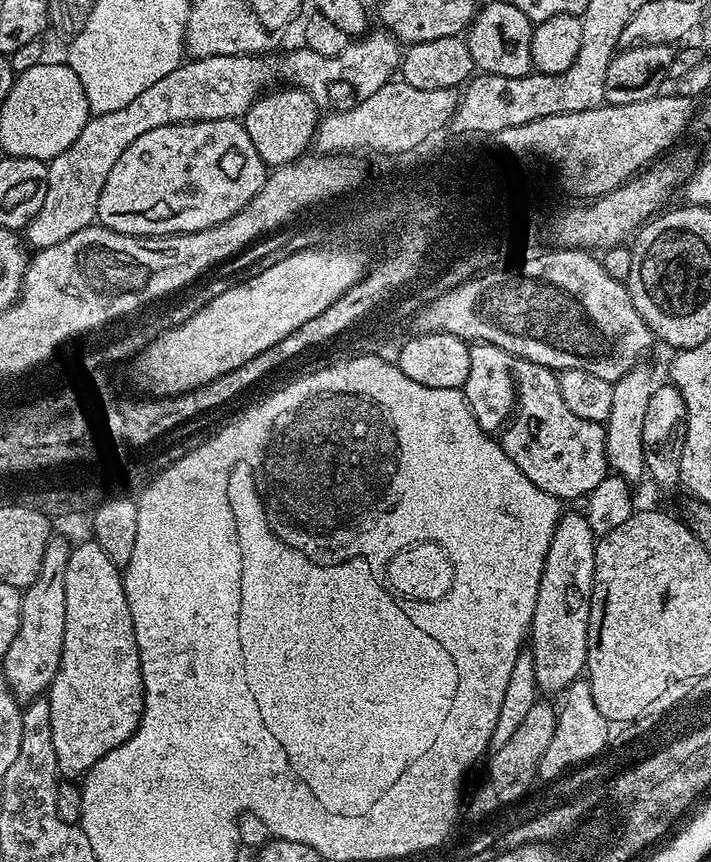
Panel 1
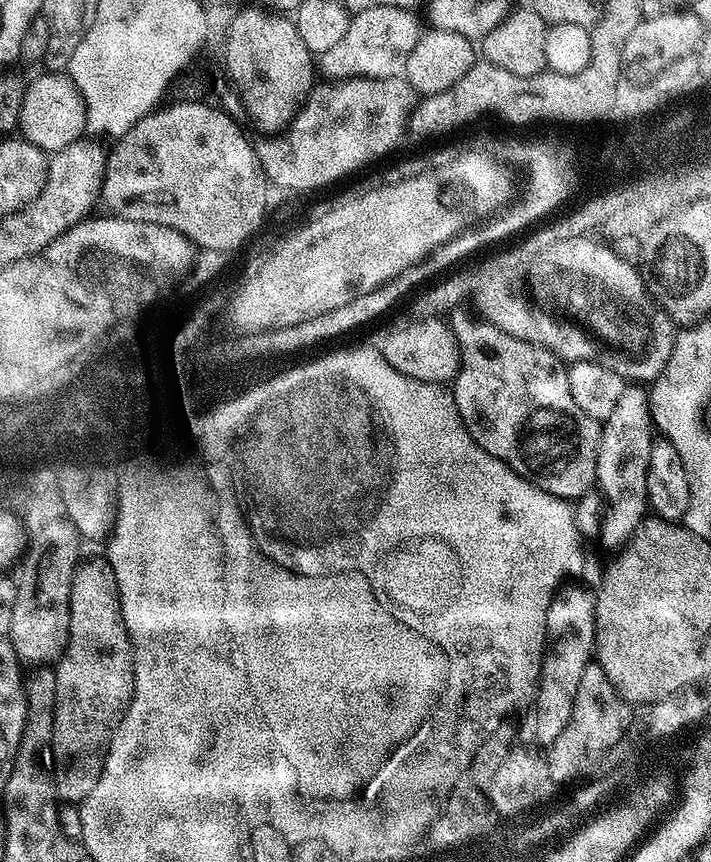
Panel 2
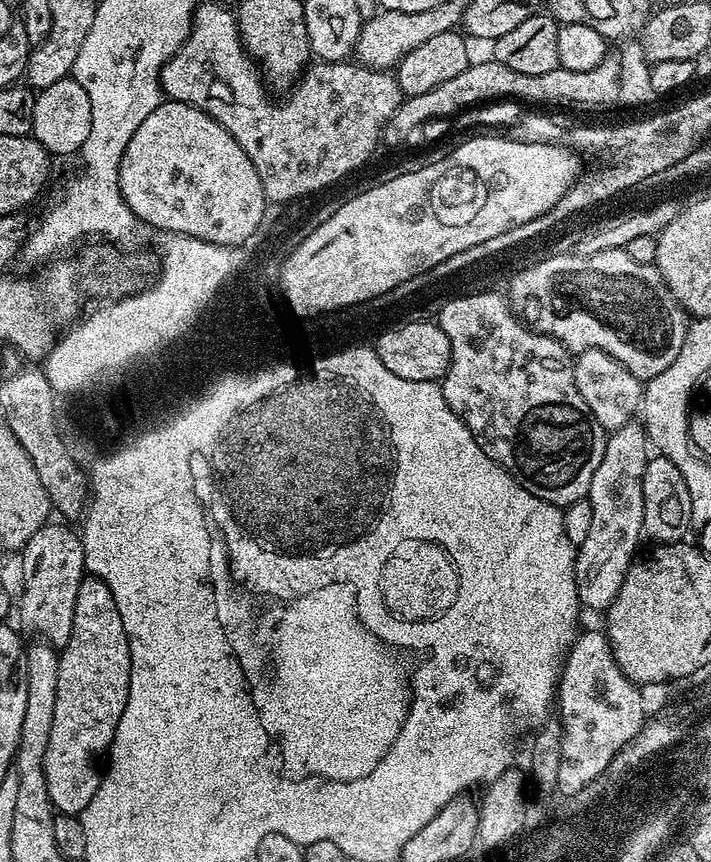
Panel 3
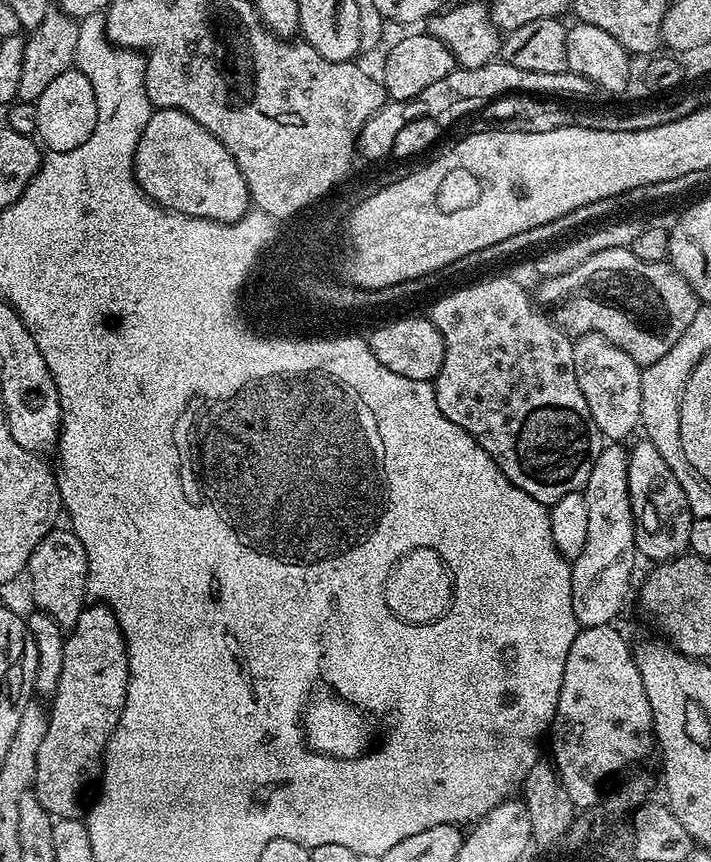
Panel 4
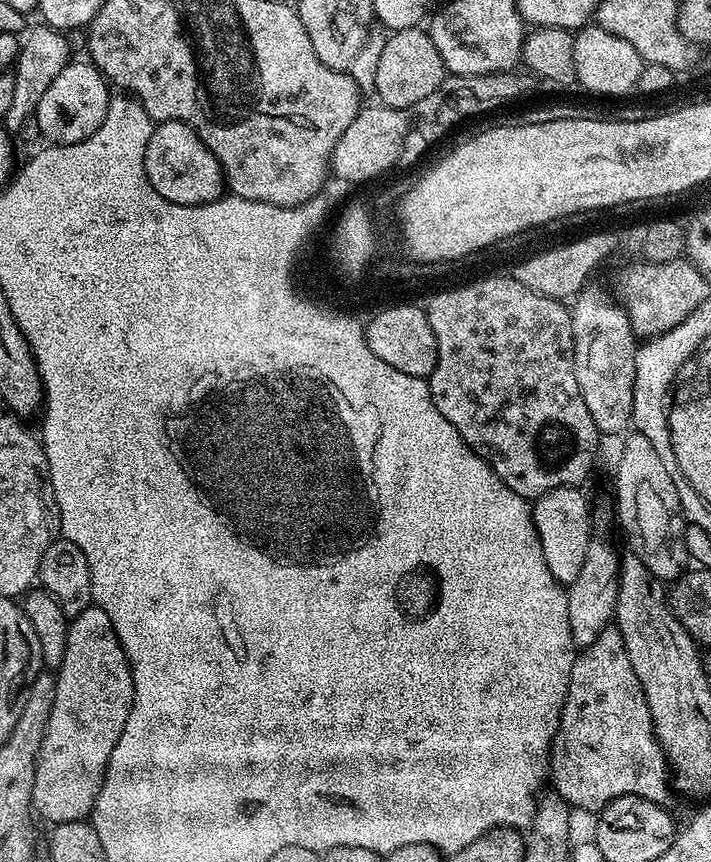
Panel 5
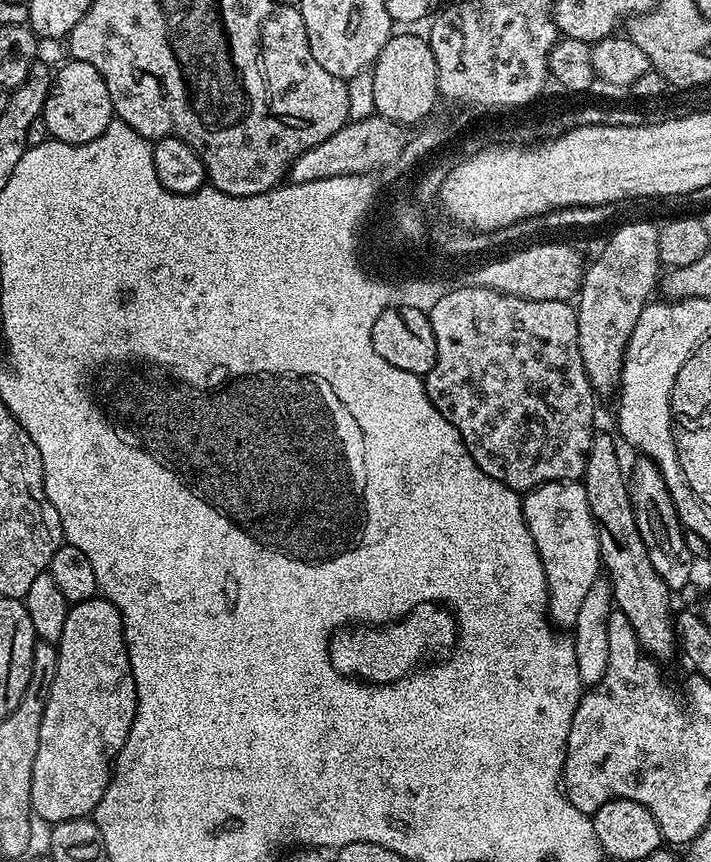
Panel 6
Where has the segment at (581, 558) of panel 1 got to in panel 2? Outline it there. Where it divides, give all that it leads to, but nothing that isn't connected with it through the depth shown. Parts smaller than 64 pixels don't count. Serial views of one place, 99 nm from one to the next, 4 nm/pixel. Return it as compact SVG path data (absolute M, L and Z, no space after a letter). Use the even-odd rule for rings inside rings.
M568 582L552 597L546 610L546 643L540 657L540 676L536 679L536 740L547 746L562 734L570 718L574 694L582 682L582 670L593 659L596 646L596 598L583 583Z

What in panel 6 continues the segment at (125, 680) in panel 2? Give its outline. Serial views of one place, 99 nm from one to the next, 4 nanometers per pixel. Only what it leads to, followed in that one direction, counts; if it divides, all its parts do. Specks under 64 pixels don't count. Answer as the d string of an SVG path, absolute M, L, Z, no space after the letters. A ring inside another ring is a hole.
M103 598L84 600L73 604L66 614L66 626L62 626L62 638L57 647L58 674L54 674L54 686L50 686L50 698L46 698L46 714L42 714L42 730L38 734L38 755L34 758L34 774L30 778L30 798L32 810L37 817L45 820L48 826L61 824L67 820L82 820L95 813L98 802L102 802L102 794L106 794L106 786L112 780L114 761L122 746L128 741L130 726L136 713L136 683L128 657L128 643L124 641L124 620L120 611L110 601Z

